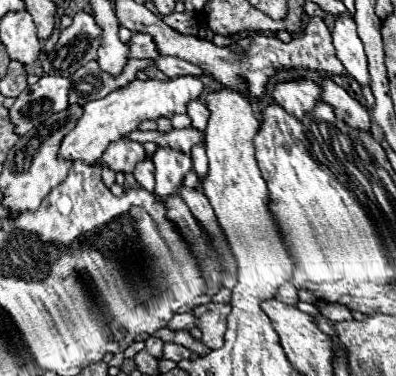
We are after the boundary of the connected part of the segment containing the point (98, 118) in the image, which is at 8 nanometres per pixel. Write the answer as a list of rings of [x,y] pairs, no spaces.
[[[191,75],[169,79],[169,81],[155,81],[155,79],[139,81],[139,79],[135,79],[129,85],[109,93],[103,99],[89,101],[81,119],[77,121],[77,125],[63,137],[63,141],[59,145],[59,159],[63,159],[63,161],[81,159],[83,163],[89,165],[103,155],[107,145],[111,145],[113,141],[119,141],[123,135],[137,129],[141,121],[173,117],[175,113],[185,113],[187,103],[197,99],[201,95],[201,91],[203,91],[201,79],[191,77]]]

